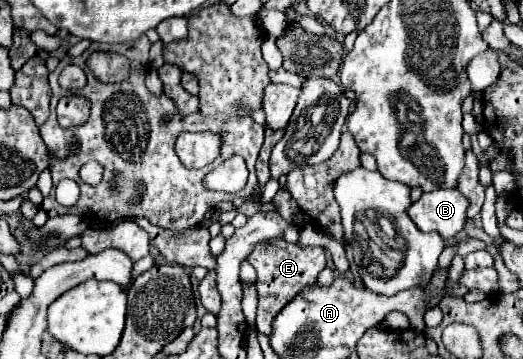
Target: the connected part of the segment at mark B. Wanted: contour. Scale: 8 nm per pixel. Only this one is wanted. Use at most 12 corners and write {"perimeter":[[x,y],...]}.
{"perimeter":[[434,190],[408,216],[422,232],[448,240],[464,228],[468,200]]}

